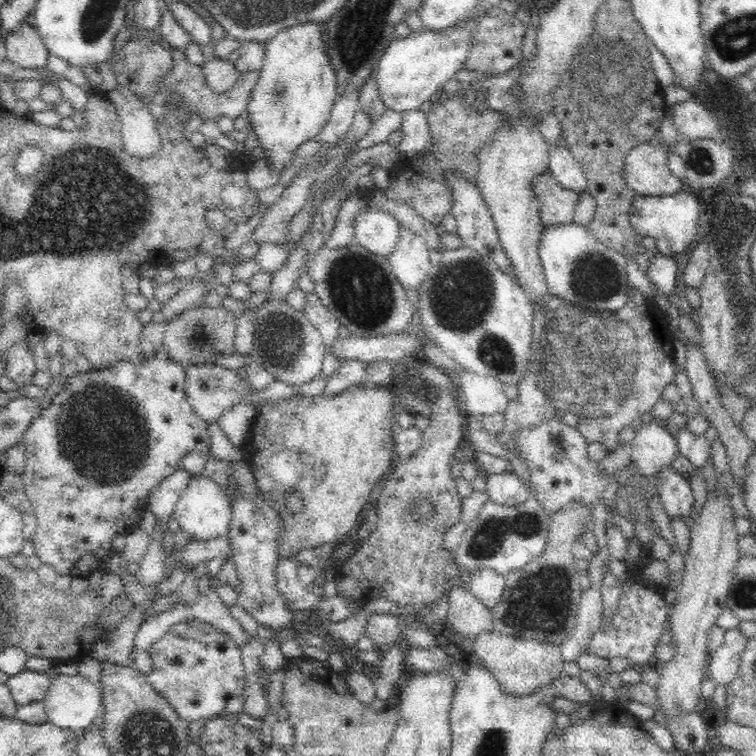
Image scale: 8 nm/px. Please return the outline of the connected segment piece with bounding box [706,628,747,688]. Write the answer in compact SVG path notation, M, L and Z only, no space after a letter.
M738 628L726 630L724 646L709 655L706 666L716 685L728 688L733 684L734 678L740 672L741 656L746 641L747 639L741 635Z

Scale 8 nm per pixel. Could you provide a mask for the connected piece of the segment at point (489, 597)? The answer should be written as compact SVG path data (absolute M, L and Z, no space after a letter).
M486 567L477 568L468 572L468 575L468 586L474 596L478 597L486 608L492 610L502 598L506 576Z

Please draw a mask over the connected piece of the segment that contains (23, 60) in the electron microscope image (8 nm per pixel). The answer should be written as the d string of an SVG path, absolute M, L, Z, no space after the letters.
M18 24L18 28L9 30L3 43L5 57L20 70L47 68L50 52L32 24Z

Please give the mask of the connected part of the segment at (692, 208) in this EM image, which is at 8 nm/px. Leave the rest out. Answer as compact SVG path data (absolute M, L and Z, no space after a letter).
M695 193L668 194L658 196L638 196L631 213L631 224L635 232L642 237L656 240L656 248L660 255L674 257L693 246L692 242L698 236L698 220L700 218L700 204Z

